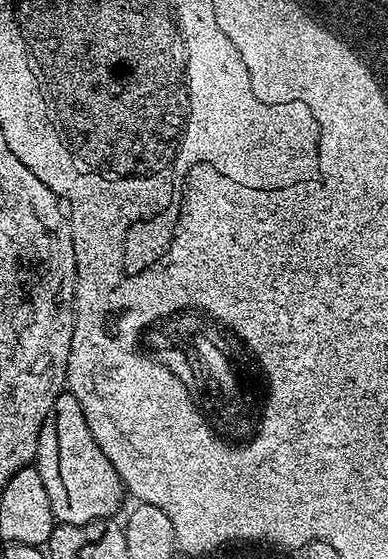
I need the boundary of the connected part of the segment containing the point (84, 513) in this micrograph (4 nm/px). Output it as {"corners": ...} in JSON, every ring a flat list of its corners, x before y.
{"corners":[[64,393,57,397,57,401,53,401,53,409,49,417,45,417,39,434,39,448,35,454,35,463,41,473,41,481,45,481,45,493,49,493,49,505,59,523,81,525,94,519,118,516,119,506,122,505,123,499,125,500,123,482,117,469,113,469,113,461,109,461,109,457,101,453,97,441,93,441,93,433,89,433,85,413,81,413,81,405,77,397]]}

